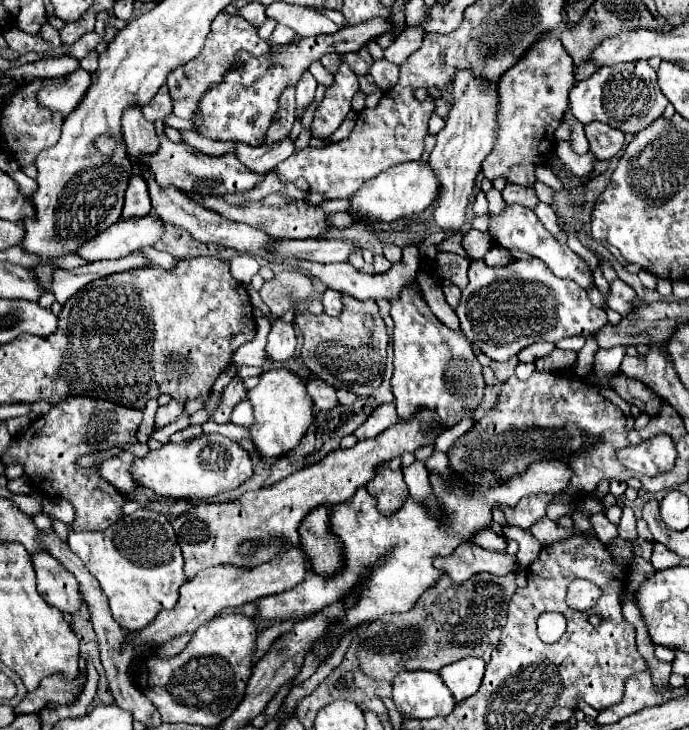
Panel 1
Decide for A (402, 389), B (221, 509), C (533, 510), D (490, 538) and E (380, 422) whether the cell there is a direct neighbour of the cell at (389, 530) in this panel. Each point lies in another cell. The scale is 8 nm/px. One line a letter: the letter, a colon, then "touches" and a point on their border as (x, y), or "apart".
A: apart
B: touches (348, 499)
C: touches (530, 495)
D: touches (478, 532)
E: apart

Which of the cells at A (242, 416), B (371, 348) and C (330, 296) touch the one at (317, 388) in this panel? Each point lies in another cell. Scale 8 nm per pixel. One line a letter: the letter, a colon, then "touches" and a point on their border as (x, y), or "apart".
A: apart
B: touches (323, 380)
C: apart

